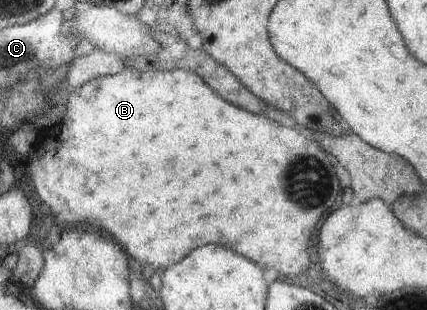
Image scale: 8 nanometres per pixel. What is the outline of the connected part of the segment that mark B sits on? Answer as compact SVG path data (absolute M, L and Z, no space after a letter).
M127 67L121 73L98 77L81 87L69 89L65 113L61 121L55 125L55 135L63 141L41 141L39 147L34 147L26 159L30 184L35 188L34 195L39 199L42 211L50 215L53 223L52 232L57 235L55 229L69 227L69 225L89 225L89 227L101 229L113 235L115 239L119 239L119 243L127 251L131 249L131 257L135 257L143 265L155 267L155 271L159 273L171 265L181 263L195 247L203 243L221 243L223 247L229 247L231 251L237 251L239 255L245 255L247 259L253 259L253 263L261 267L273 267L281 275L297 275L307 269L309 237L317 221L321 219L321 215L327 211L329 205L333 205L340 189L337 178L333 174L333 165L327 154L321 151L317 142L305 139L297 129L283 126L263 115L251 115L239 107L229 105L217 93L209 89L201 76L183 68L143 71Z

